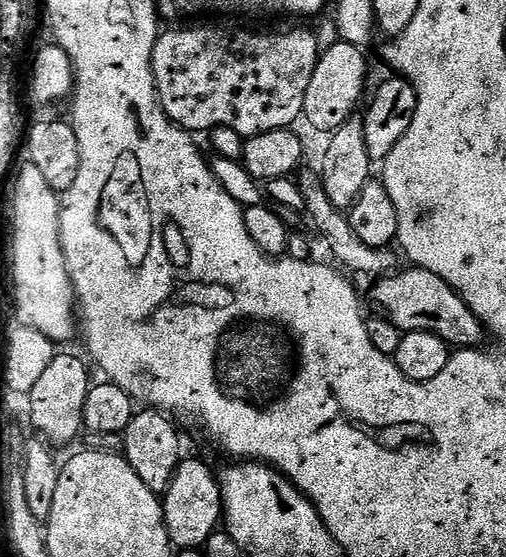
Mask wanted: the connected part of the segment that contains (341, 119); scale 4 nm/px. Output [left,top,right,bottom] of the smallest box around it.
[303,43,369,134]

